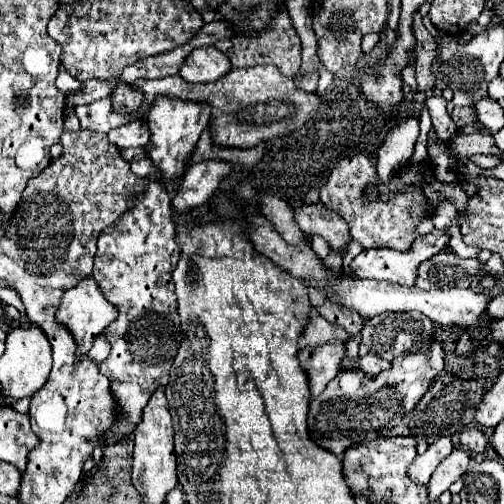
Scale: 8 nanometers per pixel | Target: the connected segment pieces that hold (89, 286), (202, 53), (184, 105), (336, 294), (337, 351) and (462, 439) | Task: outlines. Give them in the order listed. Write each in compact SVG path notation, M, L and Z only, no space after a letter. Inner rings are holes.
M93 275L65 291L57 311L57 321L63 323L79 343L79 355L91 349L93 337L99 335L113 319L115 307L103 299L99 283L95 283Z
M199 47L183 63L179 75L189 83L211 83L231 71L231 61L217 47Z
M159 95L159 99L151 103L151 111L147 113L147 123L153 135L145 151L151 155L153 163L165 173L167 179L183 173L201 131L209 125L209 117L211 117L211 107L207 107L207 103L167 99L167 95Z
M247 209L247 213L245 213L245 217L249 221L249 237L261 255L269 257L277 267L287 271L291 277L299 279L305 287L313 287L313 289L321 291L331 303L335 303L339 307L353 309L365 319L371 319L385 311L421 311L437 325L471 327L477 323L477 319L485 311L485 305L493 299L491 291L481 291L477 287L467 287L467 289L453 287L453 289L423 291L419 287L399 287L395 283L359 279L359 277L347 275L345 271L333 271L323 263L323 259L319 259L313 253L311 245L291 247L289 243L283 243L283 239L279 239L279 233L275 231L275 227L271 227L271 223L263 215L259 215L259 213L251 215L251 213L253 213L251 209Z
M323 343L323 347L305 347L299 351L303 369L309 375L311 395L319 395L323 387L343 369L343 355L347 355L347 343Z
M467 427L461 435L459 435L459 443L471 451L471 453L477 453L477 455L485 455L487 449L489 449L489 437L487 433L481 429L481 427Z

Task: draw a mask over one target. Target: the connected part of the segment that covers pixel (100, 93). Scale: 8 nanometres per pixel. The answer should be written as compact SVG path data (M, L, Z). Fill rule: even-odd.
M89 79L83 83L83 95L71 95L71 99L67 99L67 107L71 107L71 103L75 105L87 105L91 101L109 97L113 91L115 83L107 83L101 79Z

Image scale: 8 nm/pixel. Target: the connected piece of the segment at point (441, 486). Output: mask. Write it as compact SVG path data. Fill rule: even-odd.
M455 447L451 451L451 455L431 475L431 481L427 485L431 499L437 499L443 491L449 489L451 483L455 483L457 479L461 479L465 475L467 467L469 467L469 455L467 455L467 451L463 451L461 447Z

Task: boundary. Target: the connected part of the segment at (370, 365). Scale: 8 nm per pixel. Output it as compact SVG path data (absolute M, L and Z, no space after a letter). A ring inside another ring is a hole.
M367 353L367 355L363 355L363 357L359 359L359 369L361 369L363 373L377 375L379 371L389 369L389 361L381 359L381 357L379 357L379 355L375 355L375 353Z

